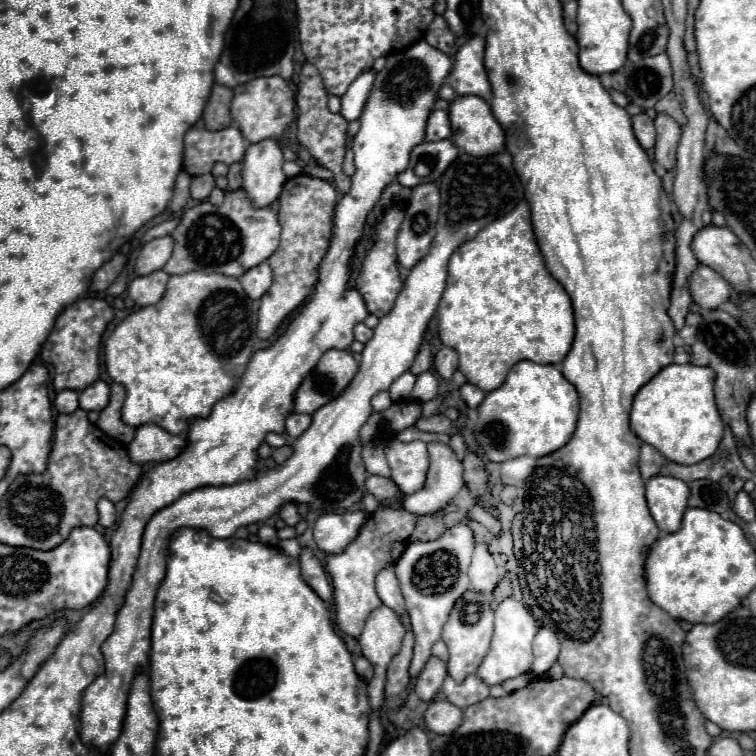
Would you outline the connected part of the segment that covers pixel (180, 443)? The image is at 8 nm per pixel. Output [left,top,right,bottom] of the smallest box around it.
[128,425,186,463]

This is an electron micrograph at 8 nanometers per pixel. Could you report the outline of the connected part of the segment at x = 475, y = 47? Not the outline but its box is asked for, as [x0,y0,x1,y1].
[446,35,492,101]

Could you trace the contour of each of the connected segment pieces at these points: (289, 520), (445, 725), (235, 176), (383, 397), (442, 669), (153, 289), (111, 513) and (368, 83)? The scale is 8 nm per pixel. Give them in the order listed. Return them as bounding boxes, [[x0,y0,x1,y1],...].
[[280,503,302,527],[424,701,462,735],[228,163,242,191],[372,391,392,411],[416,657,446,701],[128,271,170,307],[98,499,116,527],[342,69,376,121]]

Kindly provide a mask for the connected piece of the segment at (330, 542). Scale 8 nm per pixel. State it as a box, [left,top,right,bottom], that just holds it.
[314,511,368,553]

